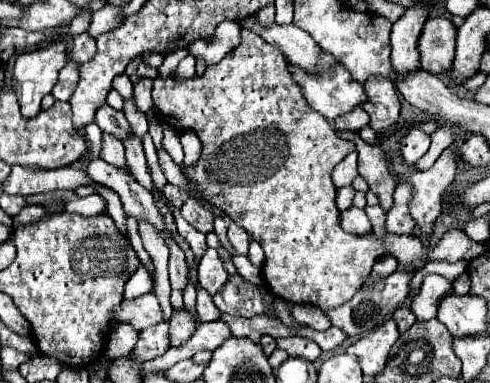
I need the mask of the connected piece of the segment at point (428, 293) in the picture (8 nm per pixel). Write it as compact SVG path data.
M428 274L424 278L420 292L412 298L412 304L410 304L410 310L416 314L416 320L424 322L424 320L436 318L438 304L450 290L452 290L452 282L444 280L438 274Z

